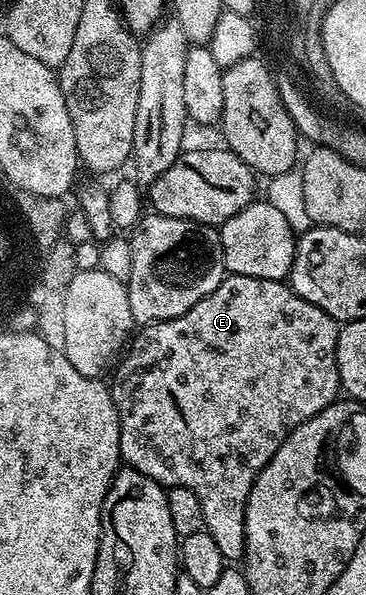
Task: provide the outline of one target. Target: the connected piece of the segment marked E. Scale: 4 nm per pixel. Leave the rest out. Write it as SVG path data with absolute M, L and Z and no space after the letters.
M228 274L222 280L222 284L218 284L218 288L210 292L210 296L198 300L198 304L194 304L190 312L165 322L145 325L141 330L144 331L131 339L126 353L115 367L116 375L113 376L112 382L110 381L112 399L120 417L120 456L123 465L142 472L142 476L150 476L150 480L159 482L165 488L170 486L190 488L190 492L198 496L198 504L202 504L204 529L210 536L214 536L214 544L218 544L218 552L222 552L225 563L239 563L243 559L246 548L246 504L258 472L262 472L262 468L270 464L274 452L278 452L278 448L295 426L310 420L310 416L322 412L322 408L337 401L341 393L336 363L336 345L340 326L329 314L322 312L322 308L310 304L310 300L302 300L302 296L293 292L287 281L262 280L258 276Z

